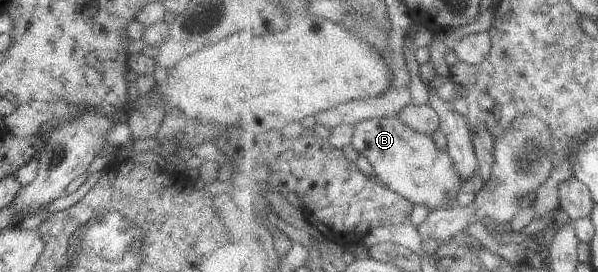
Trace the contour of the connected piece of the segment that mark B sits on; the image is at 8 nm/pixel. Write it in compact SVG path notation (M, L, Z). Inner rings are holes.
M399 116L365 120L355 125L353 143L358 153L369 160L379 181L385 182L413 203L426 205L430 212L445 210L447 207L456 208L460 205L459 195L464 191L467 192L471 187L470 182L459 173L448 148L439 149L432 135L418 132Z

